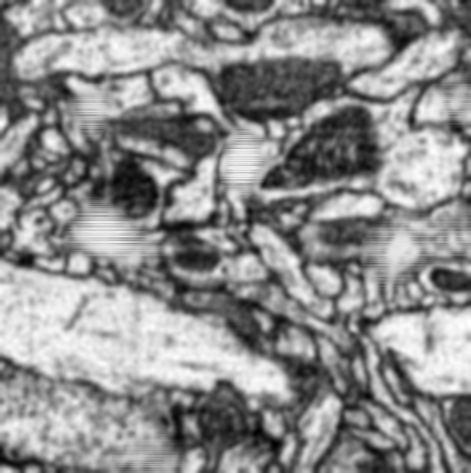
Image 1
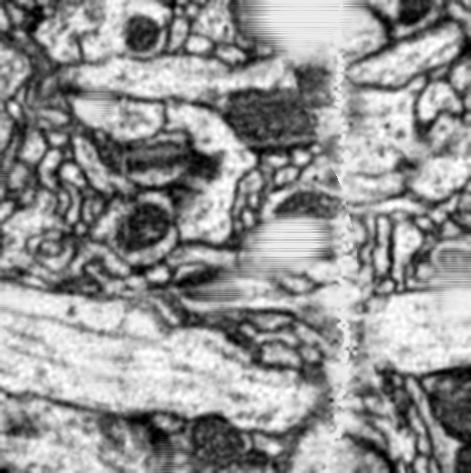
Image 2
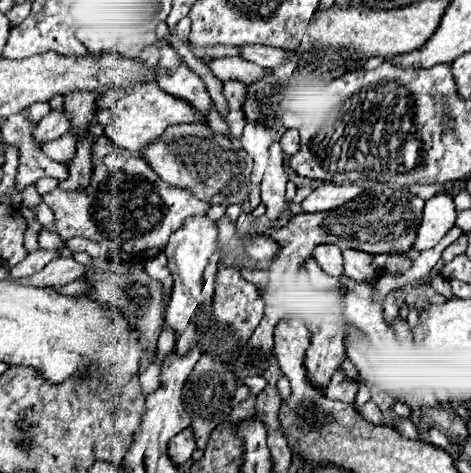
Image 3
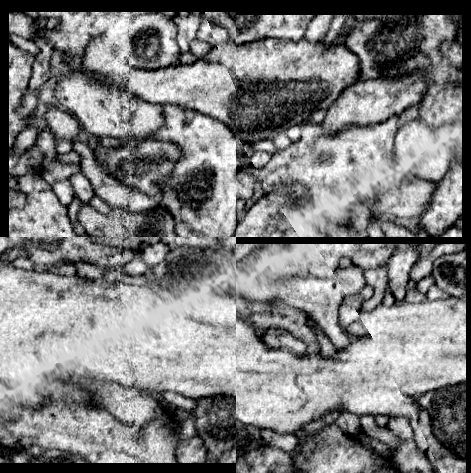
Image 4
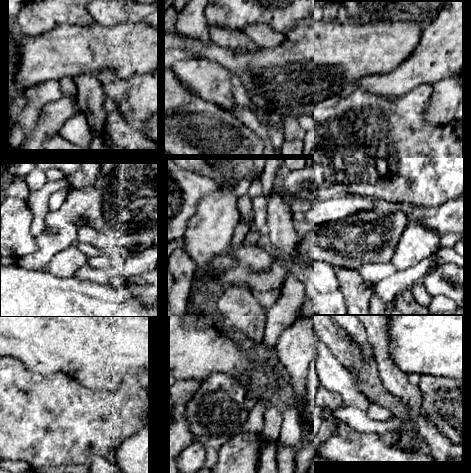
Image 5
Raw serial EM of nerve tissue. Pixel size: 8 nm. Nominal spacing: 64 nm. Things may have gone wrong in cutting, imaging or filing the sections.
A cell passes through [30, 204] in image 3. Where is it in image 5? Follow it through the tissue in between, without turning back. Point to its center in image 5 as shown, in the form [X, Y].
[36, 180]

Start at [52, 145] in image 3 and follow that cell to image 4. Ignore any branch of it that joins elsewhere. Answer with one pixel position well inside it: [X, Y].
[83, 189]

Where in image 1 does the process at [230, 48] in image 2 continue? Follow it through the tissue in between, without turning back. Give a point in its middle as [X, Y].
[226, 31]

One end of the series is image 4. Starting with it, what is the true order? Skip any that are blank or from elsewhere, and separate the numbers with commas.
4, 2, 1, 5, 3

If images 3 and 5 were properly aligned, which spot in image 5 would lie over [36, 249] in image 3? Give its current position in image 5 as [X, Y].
[42, 238]

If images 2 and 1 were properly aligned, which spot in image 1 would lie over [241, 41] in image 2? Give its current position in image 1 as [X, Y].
[224, 13]

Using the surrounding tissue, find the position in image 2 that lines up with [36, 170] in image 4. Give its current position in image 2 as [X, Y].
[32, 165]

